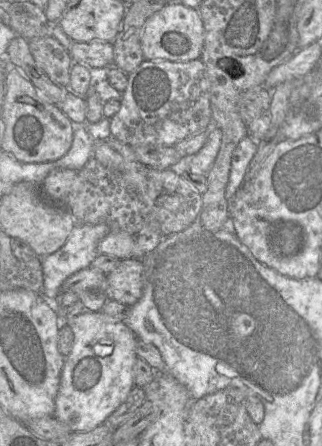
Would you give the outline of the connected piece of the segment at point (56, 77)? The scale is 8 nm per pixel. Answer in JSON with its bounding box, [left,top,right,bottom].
[27,35,74,87]

